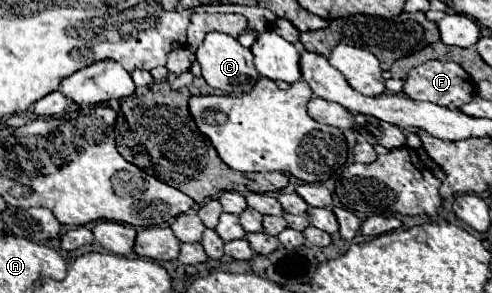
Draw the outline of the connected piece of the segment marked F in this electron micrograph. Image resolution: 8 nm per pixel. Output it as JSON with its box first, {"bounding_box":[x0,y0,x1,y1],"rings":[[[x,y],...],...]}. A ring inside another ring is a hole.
{"bounding_box":[404,61,474,109],"rings":[[[426,61],[408,73],[404,93],[414,101],[430,101],[448,109],[458,109],[474,97],[474,83],[468,73],[464,73],[464,69],[452,61]]]}

